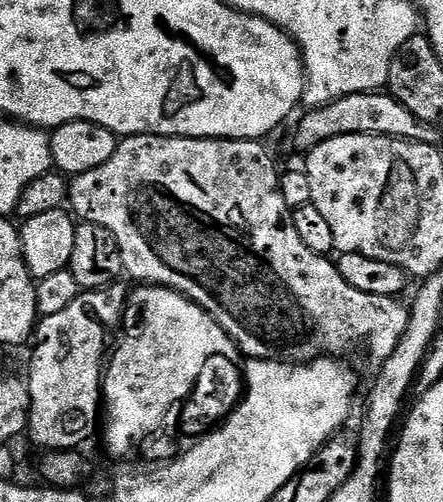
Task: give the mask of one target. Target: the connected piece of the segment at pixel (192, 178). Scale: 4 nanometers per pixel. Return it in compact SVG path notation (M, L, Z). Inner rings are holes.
M127 136L118 143L115 154L103 162L103 166L95 166L95 170L87 170L83 174L72 177L69 185L68 207L78 221L95 226L103 226L111 230L119 250L123 254L123 266L128 275L133 275L137 282L149 286L170 288L172 292L180 292L191 302L195 302L215 322L219 322L222 330L237 343L242 357L249 360L278 360L281 364L308 364L318 358L345 358L362 344L369 351L369 356L377 366L391 358L395 348L399 346L404 332L408 329L410 309L401 305L395 296L376 296L363 294L363 290L355 290L339 274L336 263L330 257L316 256L303 246L295 231L293 213L283 202L281 189L282 173L273 165L273 156L264 148L261 140L227 140L224 138L190 138L187 136Z

